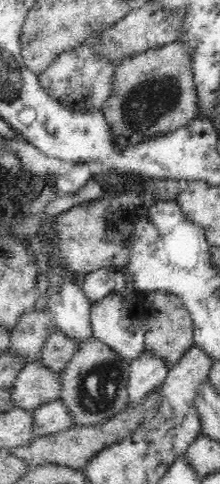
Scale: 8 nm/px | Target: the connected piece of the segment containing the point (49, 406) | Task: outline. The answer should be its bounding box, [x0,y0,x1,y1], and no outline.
[32,399,74,436]

